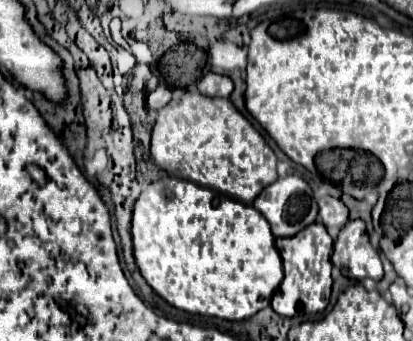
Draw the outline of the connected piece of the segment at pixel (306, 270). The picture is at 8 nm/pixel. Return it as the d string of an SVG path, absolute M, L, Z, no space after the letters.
M314 222L312 226L304 228L300 234L292 238L276 238L276 248L284 262L284 280L272 298L274 312L292 318L298 312L316 314L326 310L332 288L332 278L330 278L332 244L334 244L332 238L328 236L326 228L320 222Z

